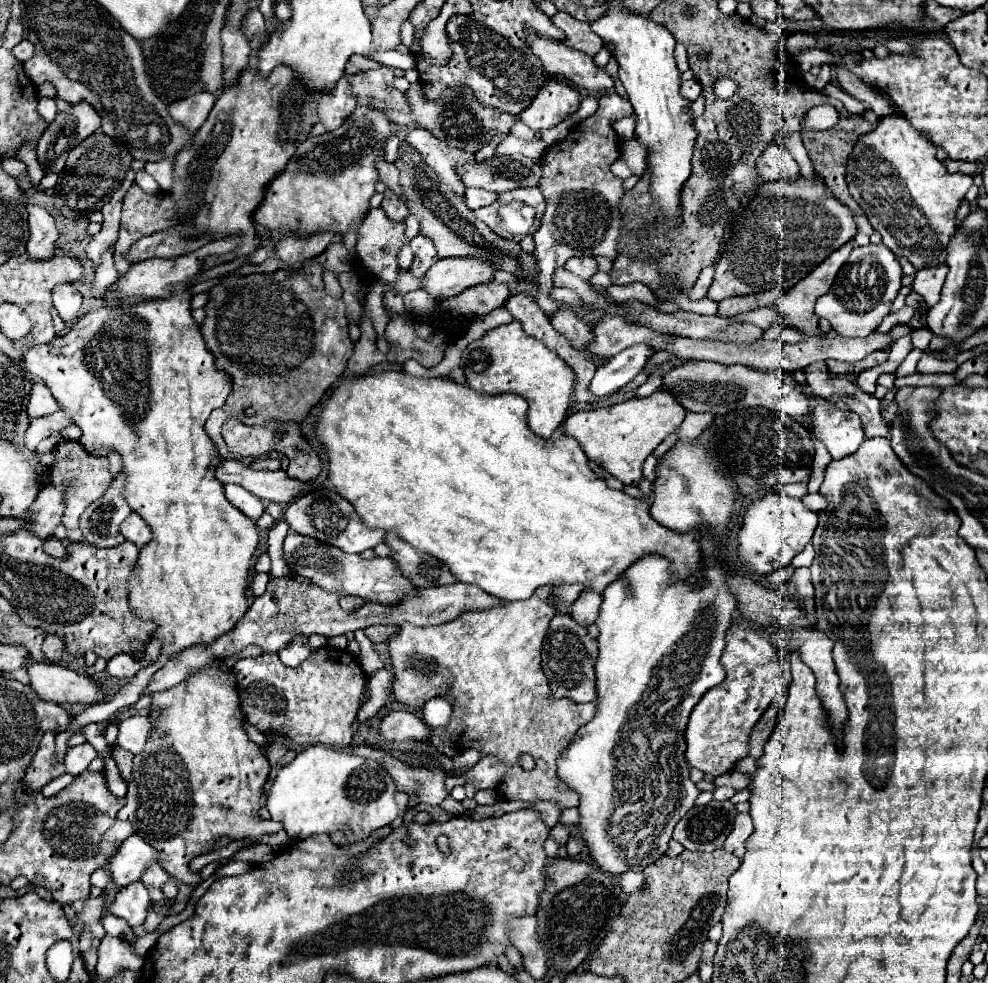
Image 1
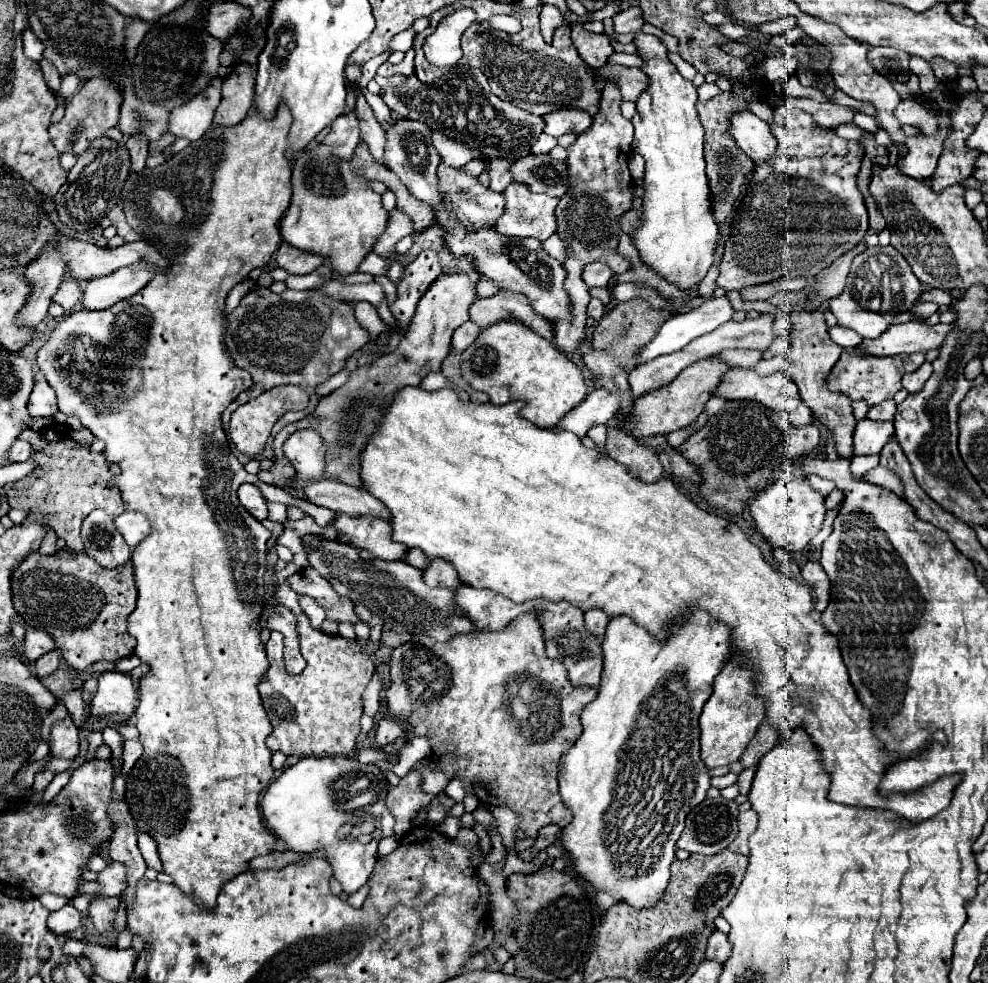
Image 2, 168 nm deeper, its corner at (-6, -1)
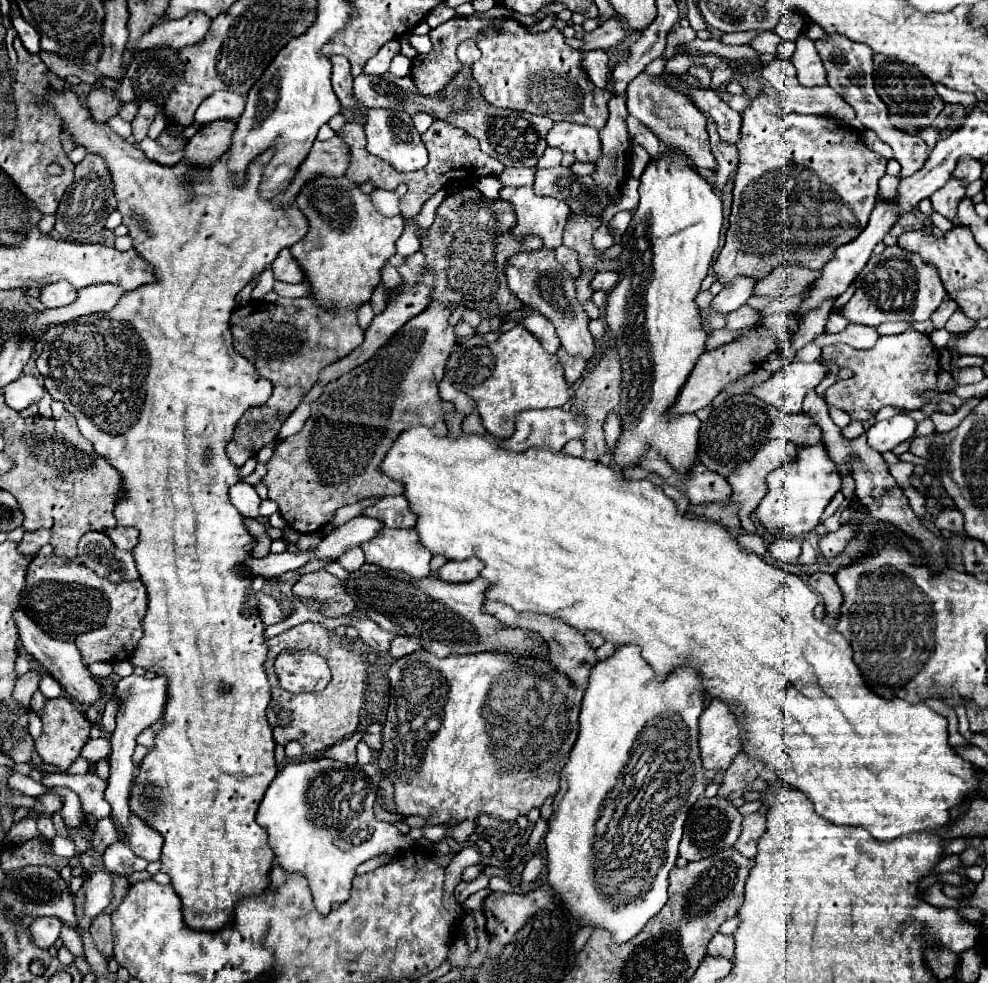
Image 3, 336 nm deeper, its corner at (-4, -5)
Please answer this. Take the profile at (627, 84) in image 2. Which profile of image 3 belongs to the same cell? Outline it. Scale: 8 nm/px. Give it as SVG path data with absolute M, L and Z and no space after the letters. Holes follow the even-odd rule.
M640 73L634 81L630 81L630 87L626 91L626 105L628 113L634 115L640 123L648 125L668 149L674 149L676 153L682 153L684 157L694 161L698 169L708 169L708 171L716 169L716 161L710 151L708 133L706 133L708 119L690 103L690 99L686 99L684 95L676 93L666 85L658 85L652 75Z

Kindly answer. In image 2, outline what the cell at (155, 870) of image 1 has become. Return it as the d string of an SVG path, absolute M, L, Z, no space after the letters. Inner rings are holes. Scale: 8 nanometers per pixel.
M142 833L142 835L138 837L138 847L140 847L140 853L142 853L146 865L152 867L152 869L156 869L156 871L160 873L160 871L162 871L162 861L160 861L160 857L158 857L158 849L156 849L154 839L152 839L150 835Z

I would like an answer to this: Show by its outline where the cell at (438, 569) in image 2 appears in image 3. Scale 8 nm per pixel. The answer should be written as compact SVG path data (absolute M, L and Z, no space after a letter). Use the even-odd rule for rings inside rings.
M468 557L466 561L446 561L440 571L438 577L442 581L448 583L466 583L466 581L474 581L482 571L482 561L478 561L476 557Z

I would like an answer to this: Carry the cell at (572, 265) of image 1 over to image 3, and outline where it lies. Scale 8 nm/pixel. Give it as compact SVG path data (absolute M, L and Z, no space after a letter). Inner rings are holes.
M600 271L600 273L596 273L596 277L592 279L592 289L594 289L594 291L598 291L598 289L610 291L616 283L618 283L618 273L614 273L614 271Z

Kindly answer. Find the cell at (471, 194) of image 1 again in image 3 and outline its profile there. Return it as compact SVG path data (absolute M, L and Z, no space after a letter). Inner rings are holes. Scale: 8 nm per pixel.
M508 167L498 179L504 185L532 185L534 183L534 167L532 169L514 169L514 167Z

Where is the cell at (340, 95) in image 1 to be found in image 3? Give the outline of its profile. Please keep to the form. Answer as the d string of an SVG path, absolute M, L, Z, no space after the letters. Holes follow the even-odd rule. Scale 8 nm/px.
M334 135L328 141L314 141L306 161L300 165L294 181L288 185L288 189L278 197L280 205L294 205L298 193L302 191L302 185L306 181L312 181L314 177L342 177L348 169L350 153L342 137Z

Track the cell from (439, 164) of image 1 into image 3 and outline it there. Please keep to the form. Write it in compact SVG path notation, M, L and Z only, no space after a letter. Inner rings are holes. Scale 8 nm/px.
M474 187L452 193L436 209L436 219L428 229L428 237L422 241L420 251L410 255L398 271L406 285L416 285L422 271L434 275L434 289L430 301L458 303L466 309L478 311L484 319L502 317L510 311L520 311L524 303L510 293L506 285L506 261L514 253L544 249L540 237L514 237L511 230L516 221L514 207L508 201L502 205L480 205L484 201L482 193Z

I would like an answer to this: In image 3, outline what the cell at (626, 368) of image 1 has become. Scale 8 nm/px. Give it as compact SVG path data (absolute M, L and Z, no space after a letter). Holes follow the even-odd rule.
M734 277L730 285L724 285L724 289L714 297L714 309L718 313L730 313L738 307L742 307L754 293L756 281L750 281L750 277Z

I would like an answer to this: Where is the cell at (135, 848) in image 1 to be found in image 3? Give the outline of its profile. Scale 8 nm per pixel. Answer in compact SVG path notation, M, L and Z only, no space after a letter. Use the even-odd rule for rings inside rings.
M96 871L90 875L84 889L84 913L94 919L100 915L112 899L112 875L106 871Z

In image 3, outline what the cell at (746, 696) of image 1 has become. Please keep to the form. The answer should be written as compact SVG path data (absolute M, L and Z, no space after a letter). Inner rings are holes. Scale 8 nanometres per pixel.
M718 699L710 701L710 705L700 715L700 759L704 769L716 769L716 771L728 769L732 759L742 751L738 737L740 737L738 717L730 713L730 709L722 701Z

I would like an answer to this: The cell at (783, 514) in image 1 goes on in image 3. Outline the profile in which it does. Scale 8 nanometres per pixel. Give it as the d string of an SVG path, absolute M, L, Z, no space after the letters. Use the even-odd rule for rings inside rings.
M822 441L814 443L812 447L800 445L798 457L774 469L766 479L768 493L756 507L756 517L774 535L790 533L796 539L802 539L820 523L820 515L824 513L826 505L842 487L838 467L834 467L834 461L830 461L830 455L826 453Z

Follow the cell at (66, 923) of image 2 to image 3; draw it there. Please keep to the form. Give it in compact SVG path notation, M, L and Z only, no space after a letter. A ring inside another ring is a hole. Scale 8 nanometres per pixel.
M38 917L38 919L30 921L28 929L30 929L30 935L32 935L34 943L40 949L48 949L58 939L60 929L62 929L62 921L58 921L56 917Z

